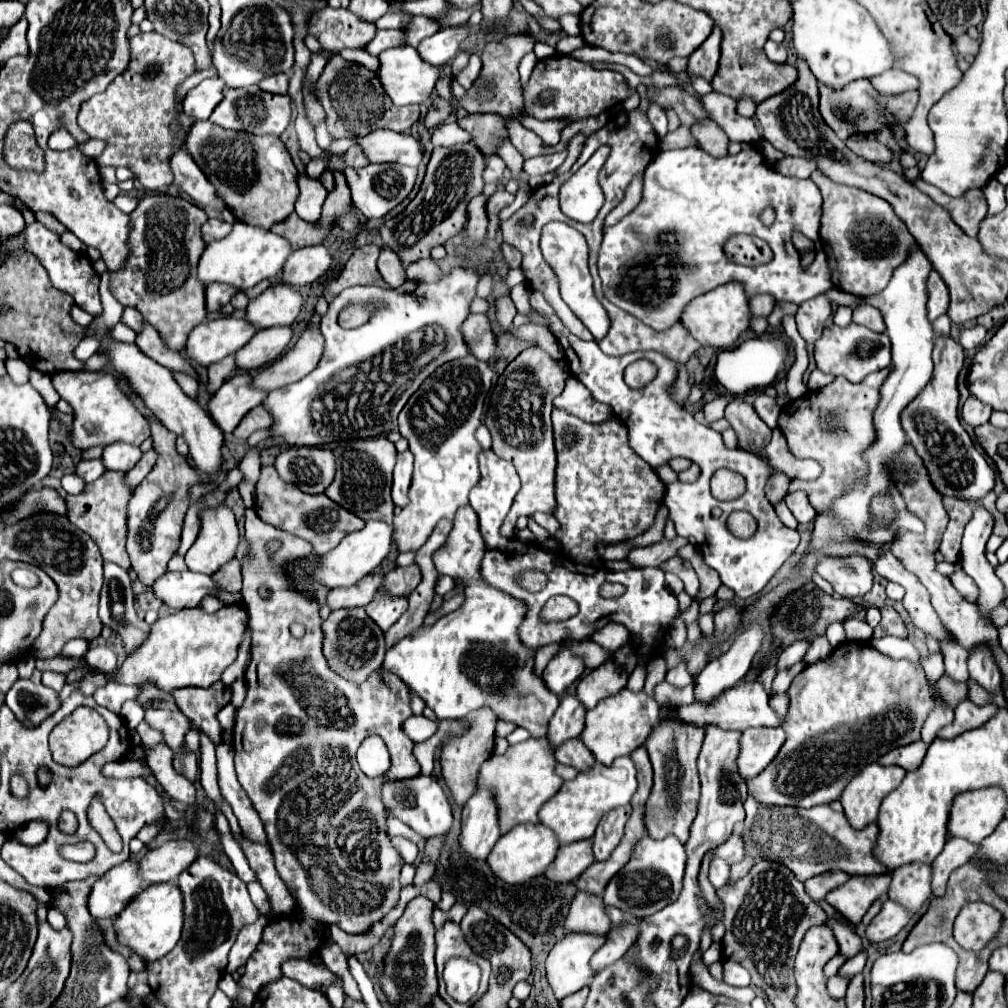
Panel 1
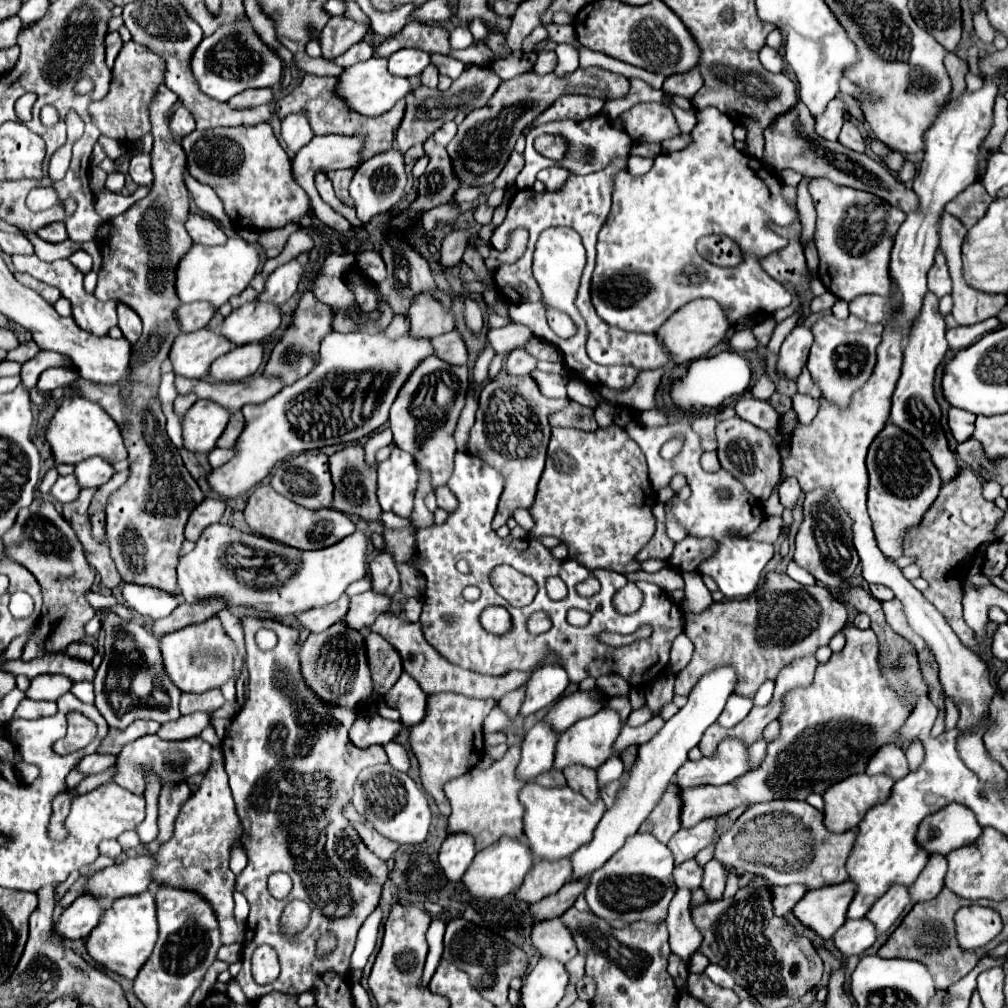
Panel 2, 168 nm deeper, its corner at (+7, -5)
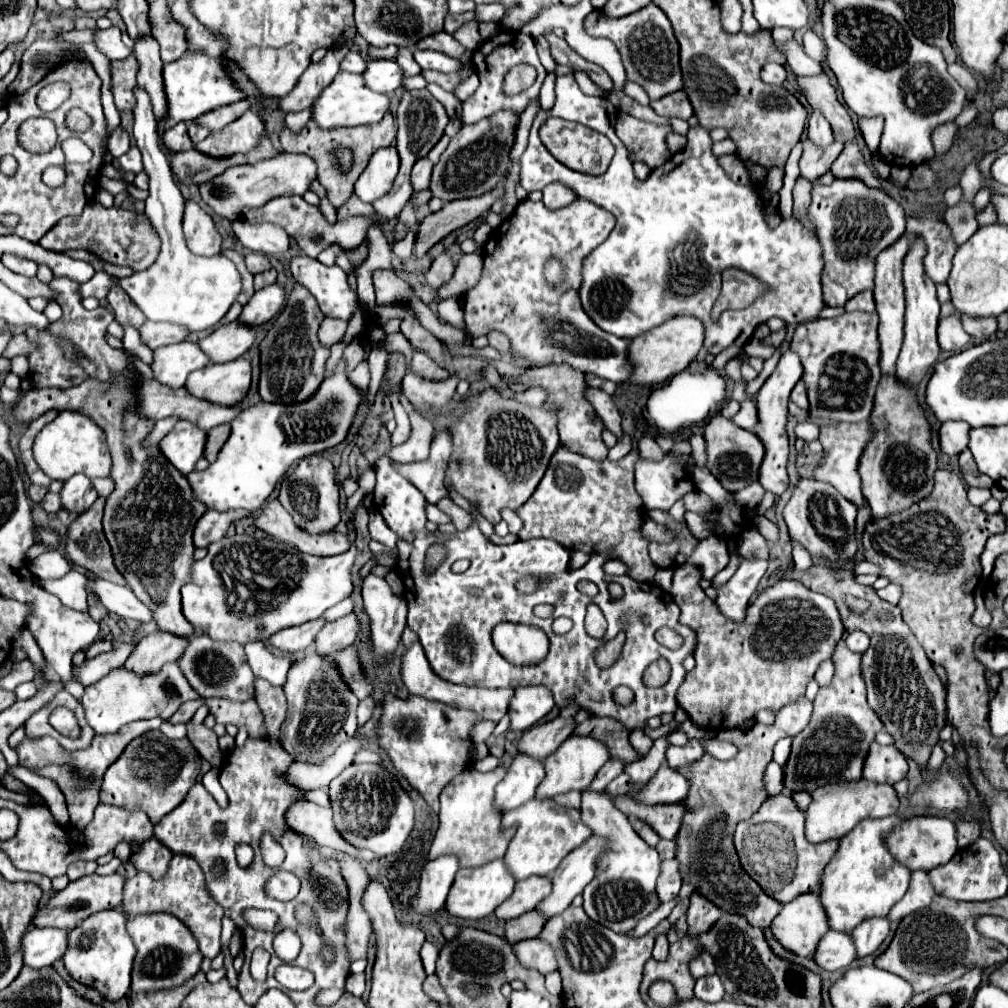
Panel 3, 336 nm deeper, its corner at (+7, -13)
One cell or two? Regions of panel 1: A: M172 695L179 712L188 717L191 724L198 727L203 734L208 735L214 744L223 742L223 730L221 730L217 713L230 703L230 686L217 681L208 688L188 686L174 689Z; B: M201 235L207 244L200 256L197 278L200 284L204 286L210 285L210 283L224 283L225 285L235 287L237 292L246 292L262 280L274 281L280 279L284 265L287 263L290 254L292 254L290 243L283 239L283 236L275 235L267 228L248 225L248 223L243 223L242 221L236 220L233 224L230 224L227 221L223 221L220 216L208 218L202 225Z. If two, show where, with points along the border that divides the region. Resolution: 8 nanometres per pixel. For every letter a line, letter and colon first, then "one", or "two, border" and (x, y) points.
A: one
B: two, border (233, 224), (225, 236), (211, 240), (207, 244)

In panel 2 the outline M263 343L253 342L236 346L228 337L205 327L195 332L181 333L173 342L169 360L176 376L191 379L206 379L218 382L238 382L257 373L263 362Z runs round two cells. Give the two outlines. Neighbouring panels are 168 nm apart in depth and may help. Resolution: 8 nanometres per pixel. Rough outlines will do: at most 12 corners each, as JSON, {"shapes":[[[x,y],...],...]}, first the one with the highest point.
{"shapes":[[[205,327],[181,333],[169,360],[176,376],[209,380],[236,345]],[[263,343],[236,346],[220,356],[209,375],[238,382],[257,373]]]}

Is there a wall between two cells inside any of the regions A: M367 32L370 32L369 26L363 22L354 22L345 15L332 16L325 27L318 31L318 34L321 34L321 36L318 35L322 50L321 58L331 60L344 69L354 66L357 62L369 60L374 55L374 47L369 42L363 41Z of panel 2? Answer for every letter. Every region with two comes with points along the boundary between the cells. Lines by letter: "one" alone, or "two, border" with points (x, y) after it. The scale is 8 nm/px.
A: two, border (362, 41), (359, 40), (353, 43), (343, 52), (330, 59)

